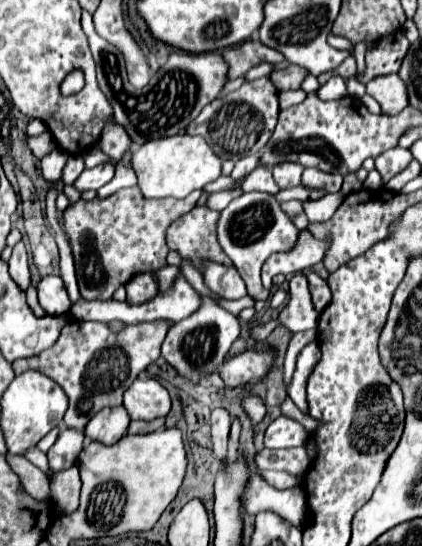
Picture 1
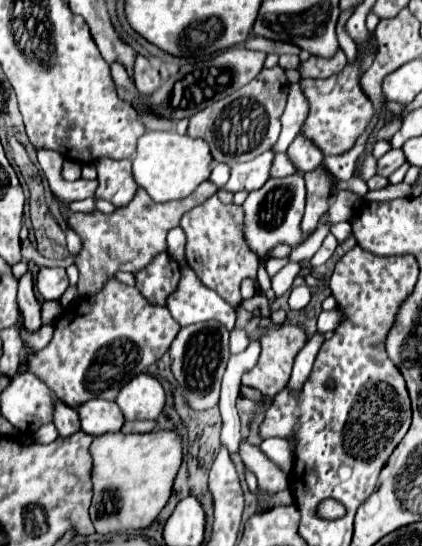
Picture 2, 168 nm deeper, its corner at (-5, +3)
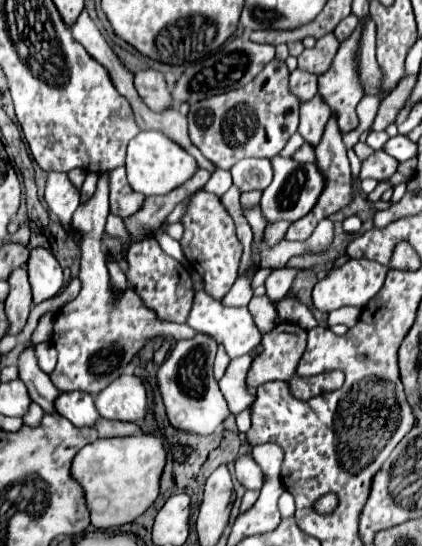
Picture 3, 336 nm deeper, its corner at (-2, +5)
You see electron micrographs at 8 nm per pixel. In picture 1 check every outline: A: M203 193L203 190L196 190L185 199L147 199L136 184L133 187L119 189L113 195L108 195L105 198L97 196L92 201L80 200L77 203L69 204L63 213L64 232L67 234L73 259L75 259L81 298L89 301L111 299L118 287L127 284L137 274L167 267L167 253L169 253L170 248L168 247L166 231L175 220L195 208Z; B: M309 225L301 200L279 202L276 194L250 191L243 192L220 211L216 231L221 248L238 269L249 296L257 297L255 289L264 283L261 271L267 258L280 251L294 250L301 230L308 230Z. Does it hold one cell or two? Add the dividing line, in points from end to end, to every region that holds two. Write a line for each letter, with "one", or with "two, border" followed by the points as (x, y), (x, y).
A: one
B: two, border (282, 202), (281, 207), (284, 212), (300, 230)

